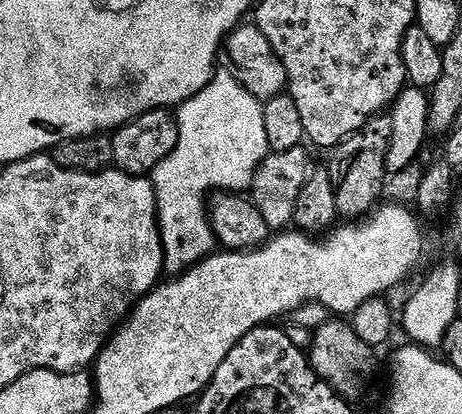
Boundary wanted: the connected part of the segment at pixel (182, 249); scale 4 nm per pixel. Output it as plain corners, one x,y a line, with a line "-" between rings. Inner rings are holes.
221,69
199,94
176,108
179,145
175,145
175,153
171,153
167,161
159,161
151,176
157,202
157,229
161,233
163,267
170,276
176,277
214,254
218,242
213,235
213,224
209,221
207,200
210,196
214,193
248,192
259,165
271,154
264,130
263,107
262,100
243,89
228,69

